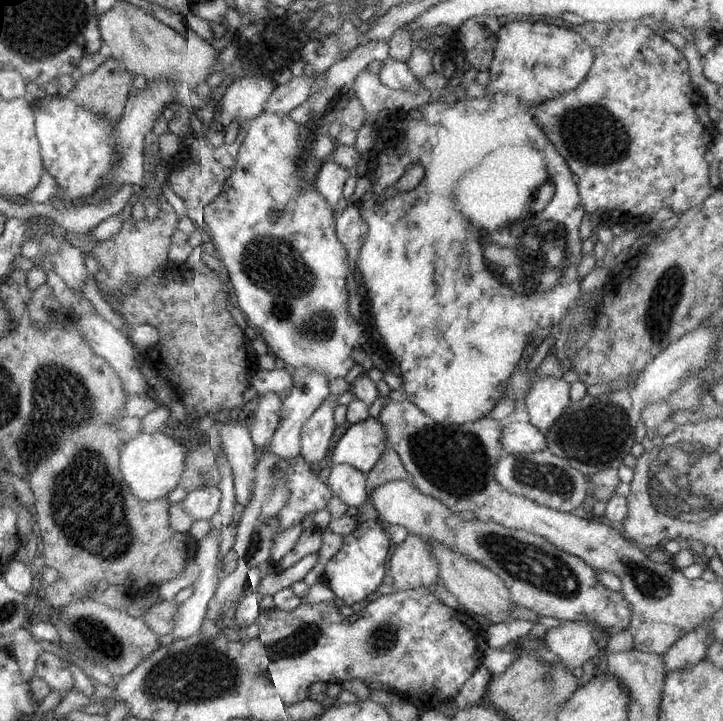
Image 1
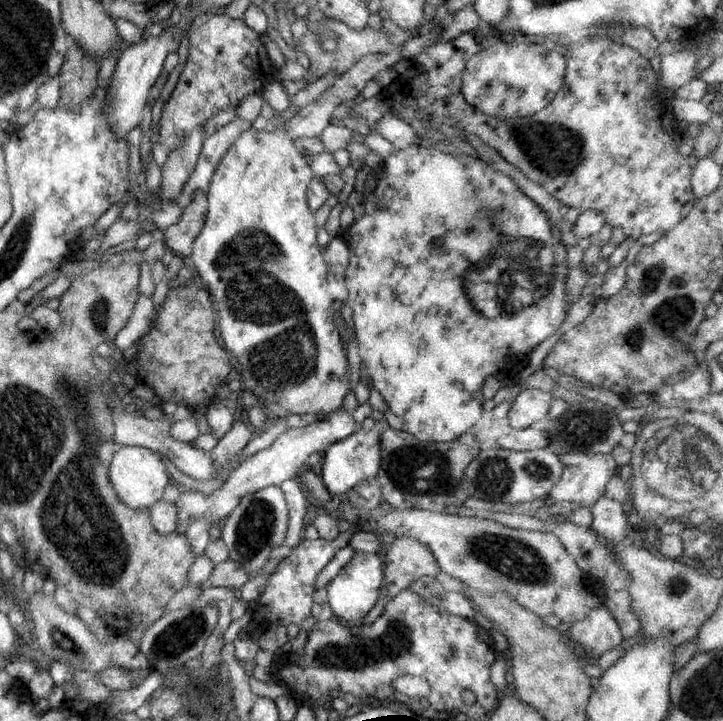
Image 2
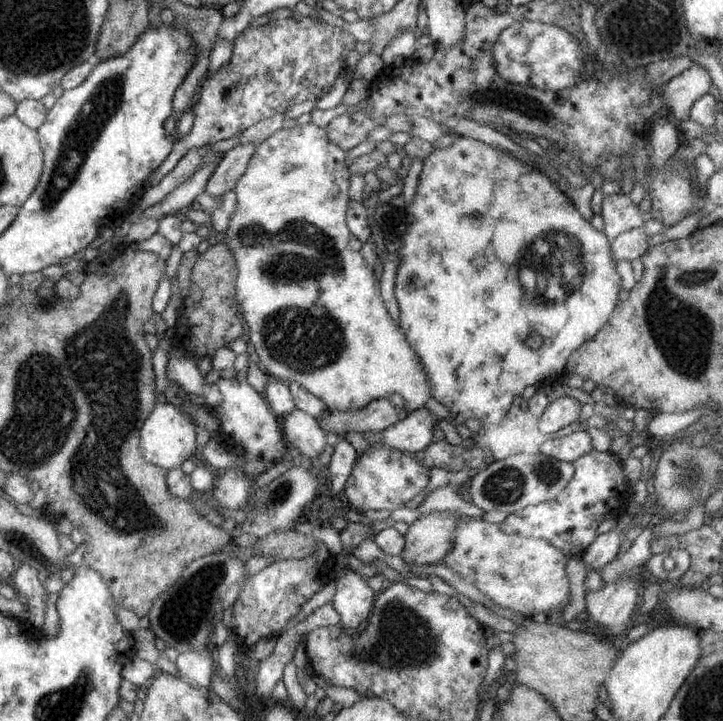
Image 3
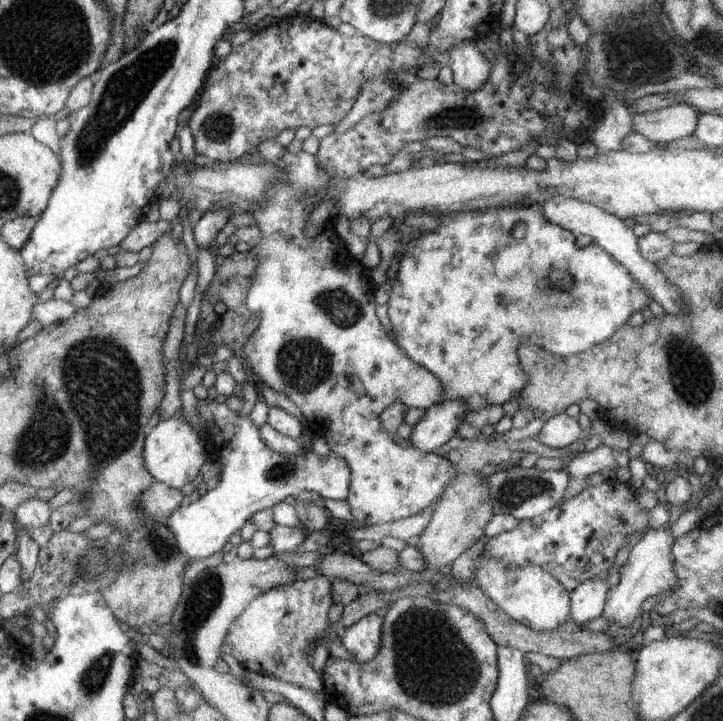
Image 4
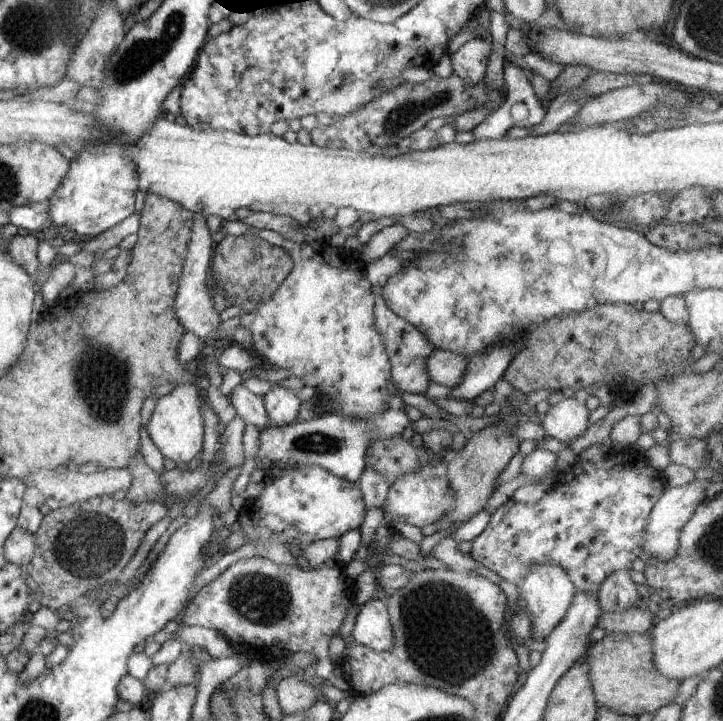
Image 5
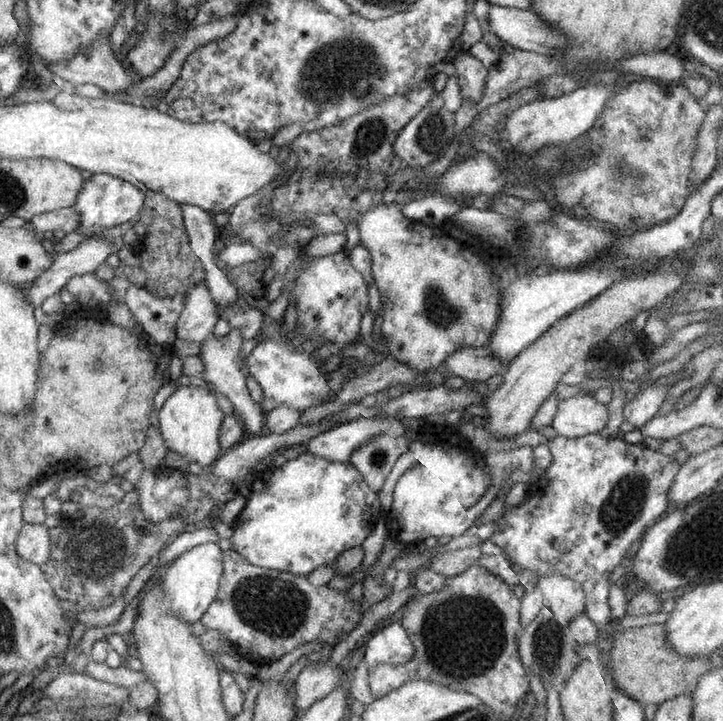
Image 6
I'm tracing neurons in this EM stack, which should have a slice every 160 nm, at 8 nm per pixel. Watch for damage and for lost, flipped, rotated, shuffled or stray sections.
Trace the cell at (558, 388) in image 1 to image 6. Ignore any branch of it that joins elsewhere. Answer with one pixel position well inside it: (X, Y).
(578, 417)

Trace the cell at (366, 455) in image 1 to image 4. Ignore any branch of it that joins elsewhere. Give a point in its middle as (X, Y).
(443, 422)

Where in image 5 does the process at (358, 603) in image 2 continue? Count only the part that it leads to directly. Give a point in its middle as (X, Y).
(373, 630)

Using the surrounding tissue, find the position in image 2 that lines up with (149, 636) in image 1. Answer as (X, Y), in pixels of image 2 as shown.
(148, 659)

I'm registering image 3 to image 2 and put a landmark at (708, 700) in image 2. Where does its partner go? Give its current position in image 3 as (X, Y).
(699, 710)

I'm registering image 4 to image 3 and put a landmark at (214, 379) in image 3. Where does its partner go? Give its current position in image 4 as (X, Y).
(215, 404)

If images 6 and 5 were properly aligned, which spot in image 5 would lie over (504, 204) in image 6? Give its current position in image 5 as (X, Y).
(510, 211)

